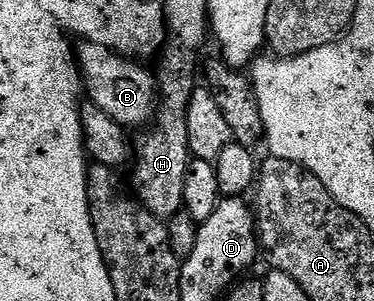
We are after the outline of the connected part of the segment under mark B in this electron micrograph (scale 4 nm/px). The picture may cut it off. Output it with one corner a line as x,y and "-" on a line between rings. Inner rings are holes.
90,41
78,44
75,49
75,61
81,70
81,80
88,100
99,107
99,111
107,111
115,123
132,127
145,127
152,122
159,104
157,80
152,72
140,69
136,60
112,53
102,45
-
81,45
81,46
80,46

